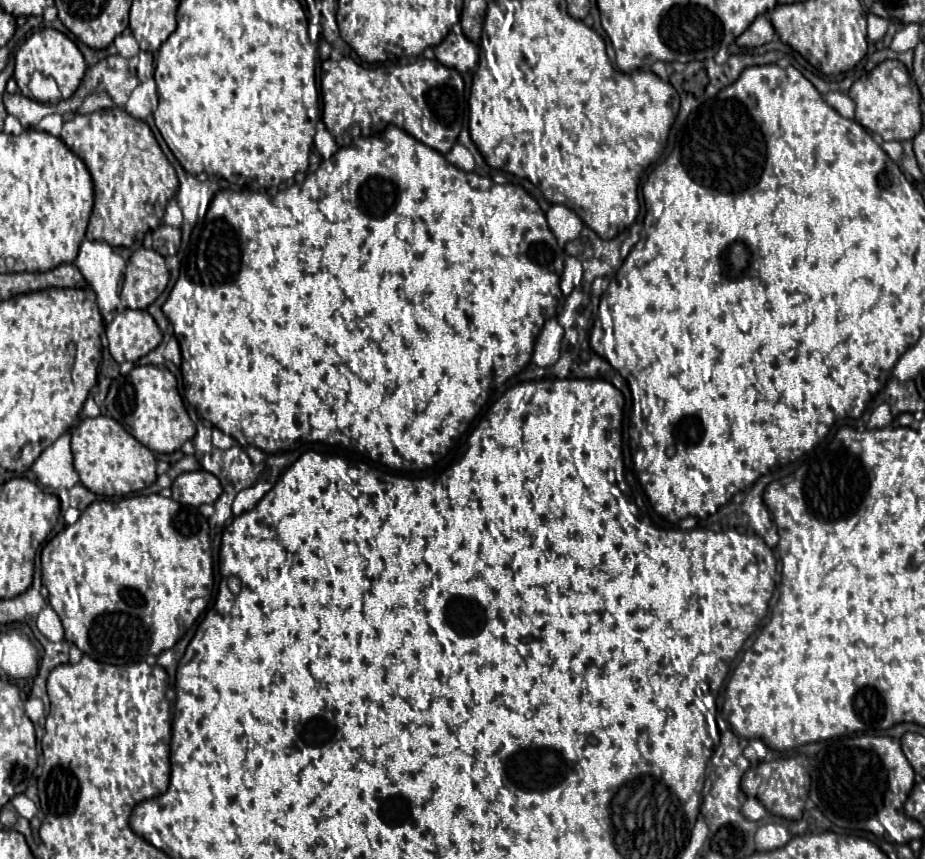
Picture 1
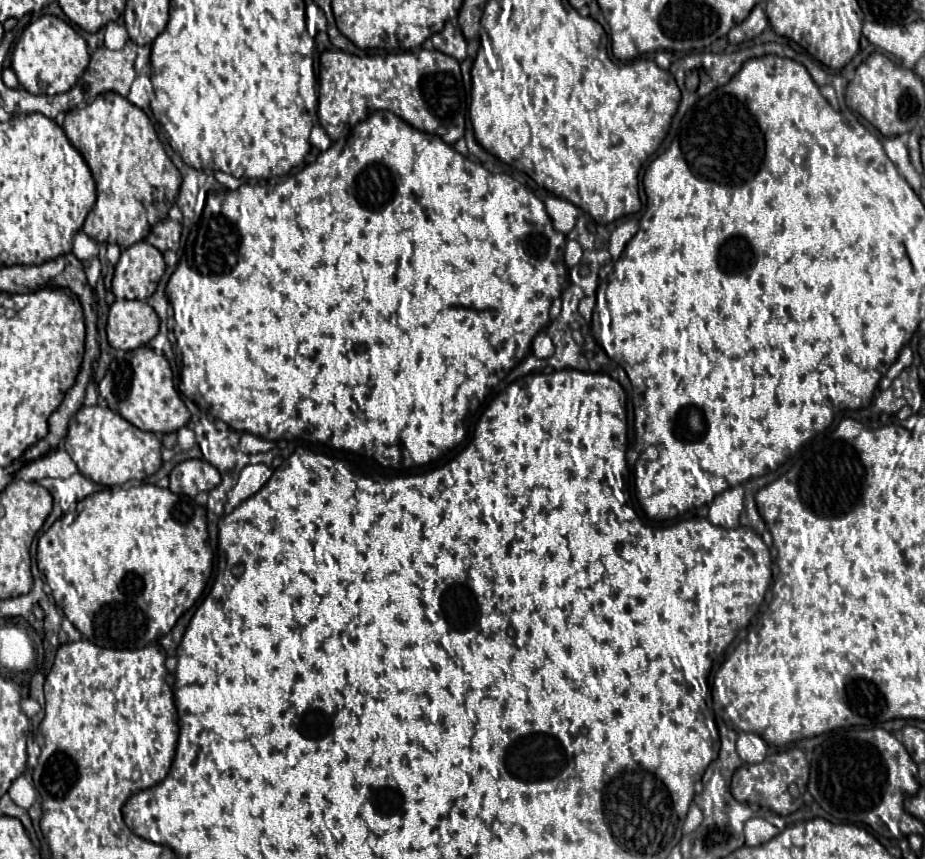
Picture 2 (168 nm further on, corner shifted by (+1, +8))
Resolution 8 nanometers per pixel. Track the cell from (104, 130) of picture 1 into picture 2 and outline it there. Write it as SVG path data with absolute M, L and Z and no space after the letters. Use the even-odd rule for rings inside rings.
M103 93L87 107L75 107L65 115L63 131L71 145L87 161L97 183L97 203L83 223L83 231L99 243L117 243L121 249L143 241L150 233L147 217L163 217L175 203L181 173L167 157L151 119L125 97Z

